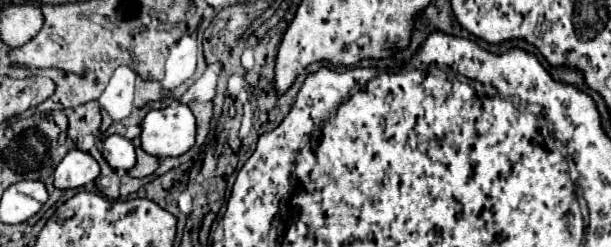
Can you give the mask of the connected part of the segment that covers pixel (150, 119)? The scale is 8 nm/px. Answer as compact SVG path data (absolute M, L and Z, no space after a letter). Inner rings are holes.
M172 103L166 109L150 111L142 123L142 149L156 157L180 157L196 141L196 121L188 105Z

